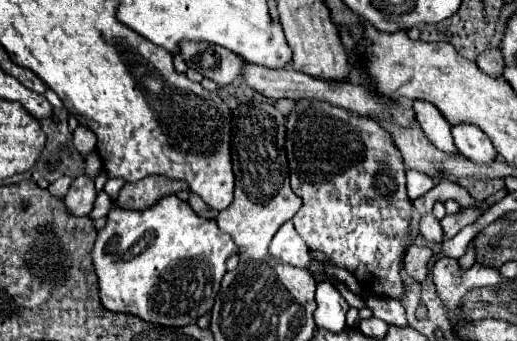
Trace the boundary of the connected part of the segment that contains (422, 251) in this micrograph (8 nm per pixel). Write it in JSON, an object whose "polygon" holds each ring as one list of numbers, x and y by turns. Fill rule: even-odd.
{"polygon":[[411,244,411,246,407,248,405,258,403,258,403,264,405,264,407,274,409,274,415,282,423,284,423,282,427,280,427,276,429,276,427,264,429,264,429,258,431,258,431,256,433,256,433,252,431,252,431,248,427,248,427,246]]}

